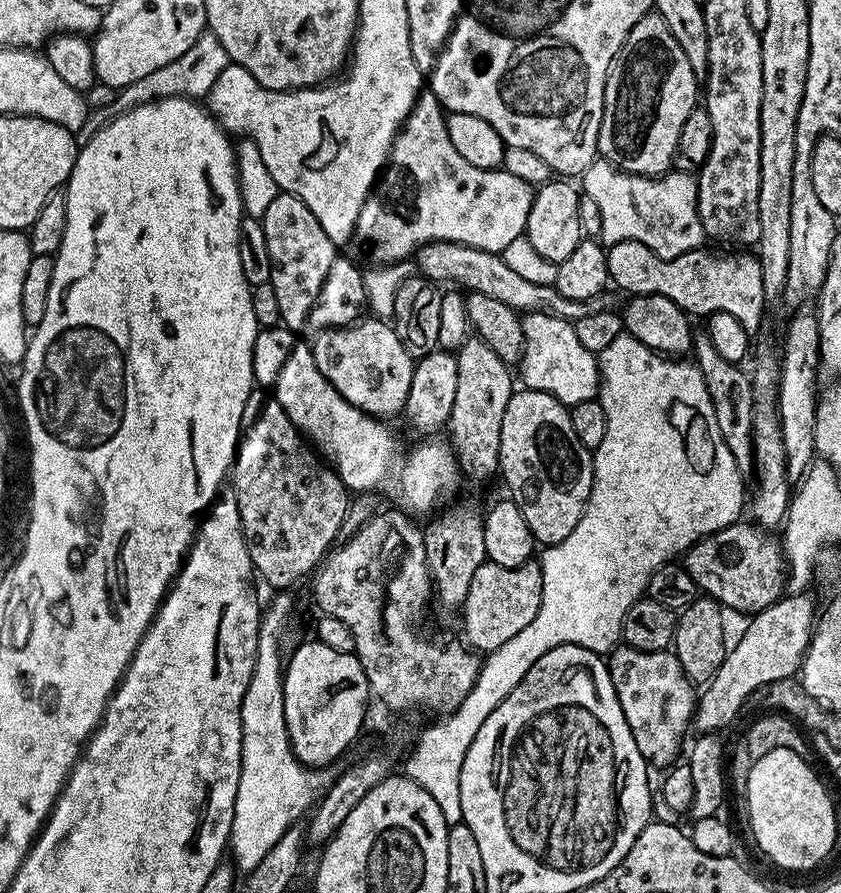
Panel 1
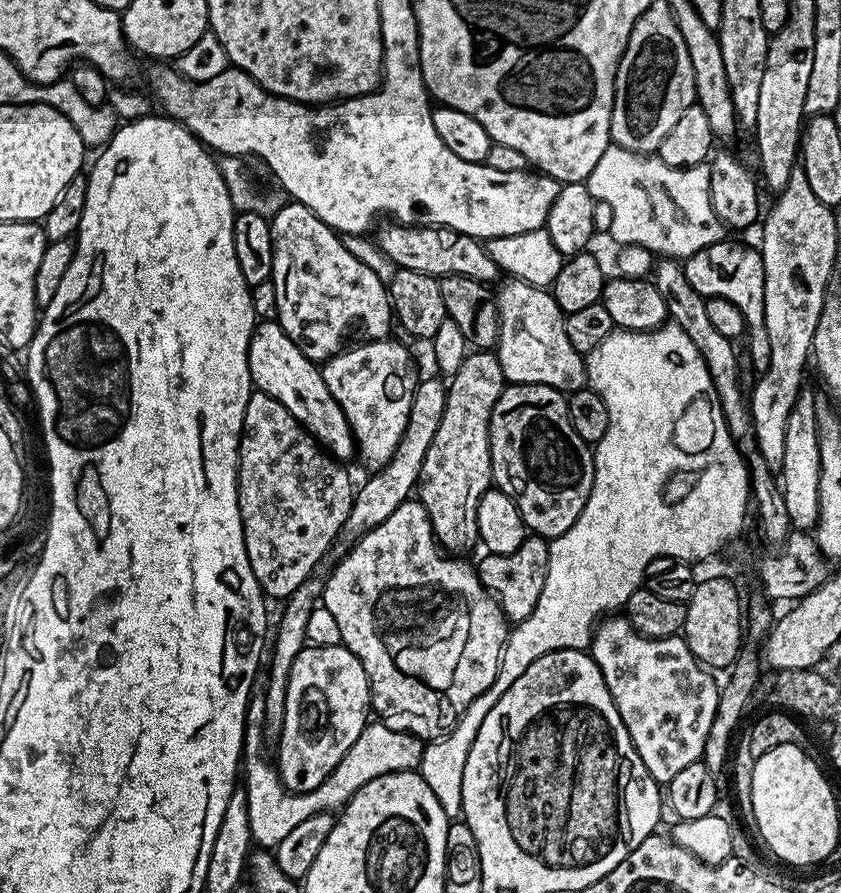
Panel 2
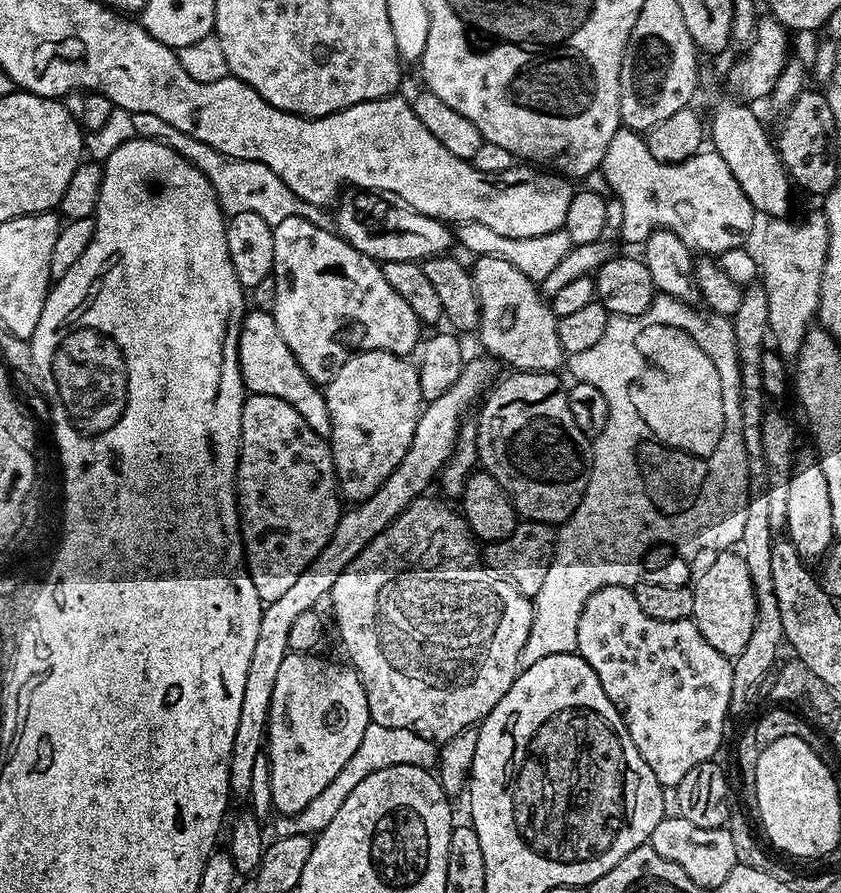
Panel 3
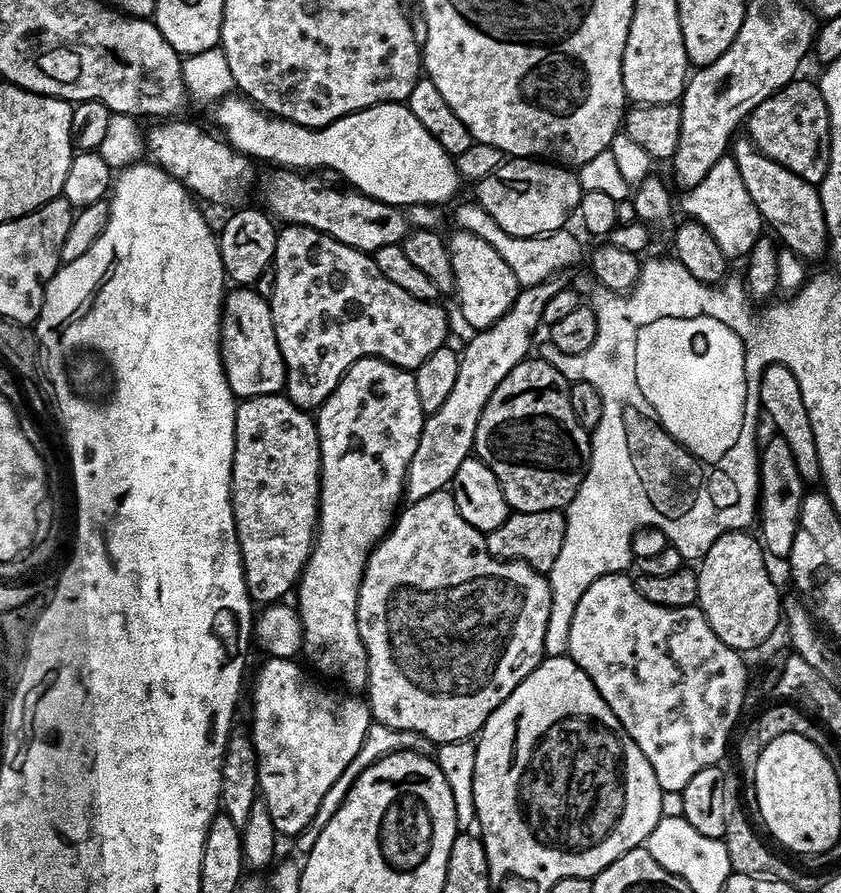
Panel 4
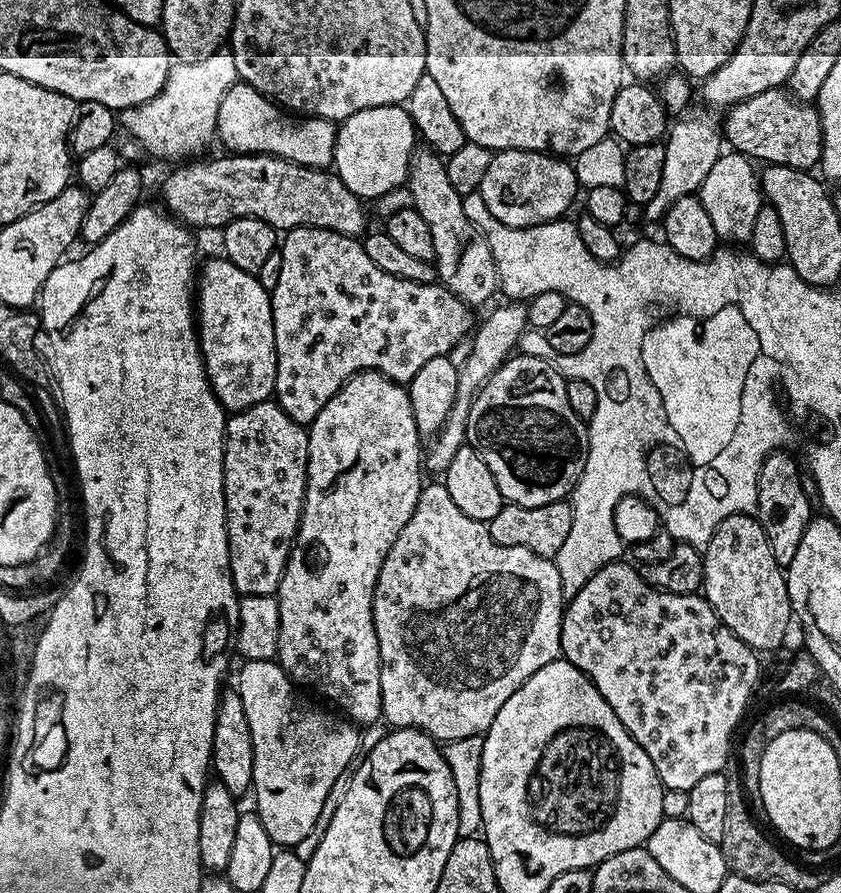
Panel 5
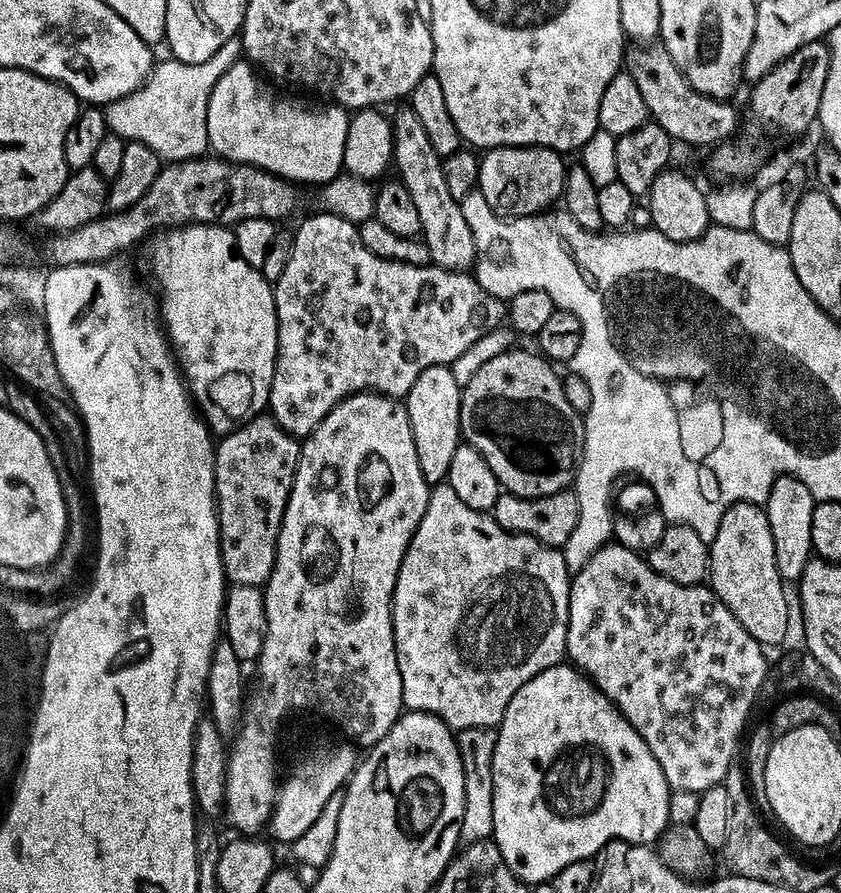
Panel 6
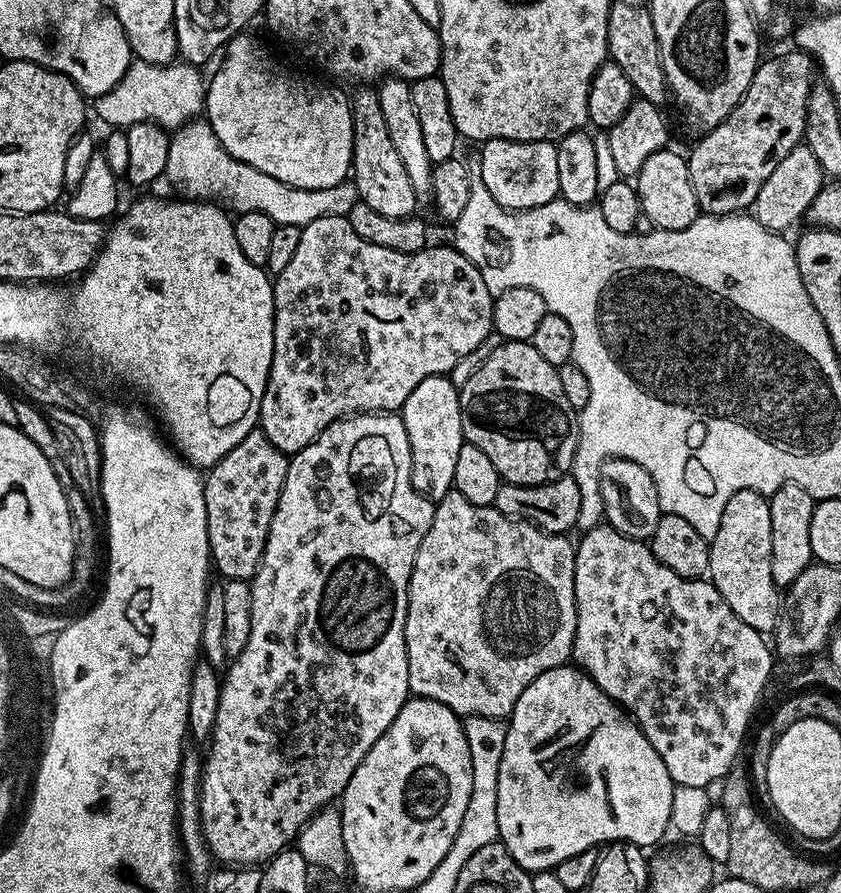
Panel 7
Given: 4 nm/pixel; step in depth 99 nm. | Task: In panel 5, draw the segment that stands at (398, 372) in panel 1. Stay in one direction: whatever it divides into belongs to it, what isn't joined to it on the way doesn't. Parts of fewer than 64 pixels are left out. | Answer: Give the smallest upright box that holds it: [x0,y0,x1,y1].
[276,372,422,726]

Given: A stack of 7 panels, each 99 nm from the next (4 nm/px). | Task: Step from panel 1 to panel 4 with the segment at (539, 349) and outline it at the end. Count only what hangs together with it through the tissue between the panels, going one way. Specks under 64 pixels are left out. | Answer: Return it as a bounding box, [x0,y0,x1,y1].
[447,230,522,330]

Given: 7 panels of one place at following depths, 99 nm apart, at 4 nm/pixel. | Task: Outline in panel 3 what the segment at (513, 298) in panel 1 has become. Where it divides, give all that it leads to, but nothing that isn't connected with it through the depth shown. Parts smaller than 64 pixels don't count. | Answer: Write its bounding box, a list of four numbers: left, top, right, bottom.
[335,190,454,262]

